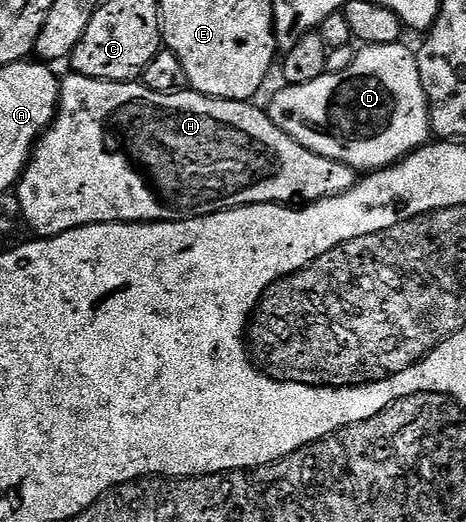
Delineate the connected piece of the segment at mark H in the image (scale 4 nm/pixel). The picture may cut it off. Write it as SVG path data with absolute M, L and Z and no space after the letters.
M67 74L59 85L59 110L55 121L47 127L46 132L35 141L31 150L31 159L27 161L27 169L19 178L19 208L23 211L23 220L32 228L39 238L59 236L74 228L84 228L90 224L142 224L144 222L162 222L164 220L192 220L202 216L211 216L215 212L225 212L228 208L245 208L249 204L282 204L290 205L291 200L314 202L330 196L340 196L342 192L357 183L356 169L347 164L337 162L333 158L318 156L313 150L301 146L285 130L281 130L272 122L270 115L254 103L245 100L222 100L216 96L206 96L194 90L157 94L157 90L149 90L141 82L130 80L94 80L88 76Z

